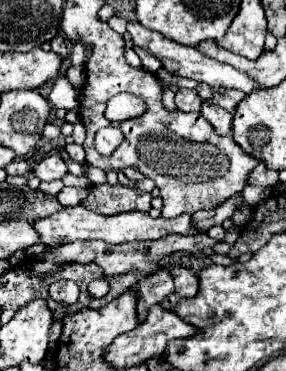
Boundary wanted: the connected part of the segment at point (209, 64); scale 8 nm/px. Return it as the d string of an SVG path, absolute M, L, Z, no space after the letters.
M129 22L127 24L127 32L131 34L133 38L133 44L143 48L145 52L153 54L155 58L161 60L163 68L175 76L183 76L183 78L191 78L191 80L197 80L197 82L205 82L209 86L225 86L225 88L235 88L235 90L241 90L245 94L251 94L253 90L259 88L259 84L247 76L245 72L229 66L229 64L223 64L223 62L217 62L205 54L201 54L197 48L191 48L191 46L181 46L181 44L175 44L171 40L167 40L165 36L159 36L159 32L155 30L149 30L149 28L143 28L139 22Z

